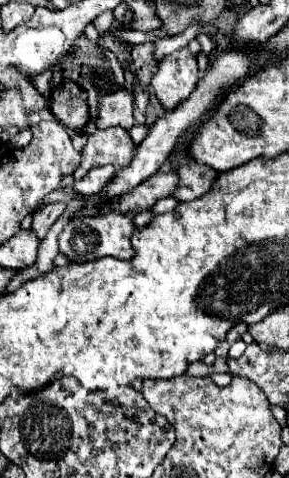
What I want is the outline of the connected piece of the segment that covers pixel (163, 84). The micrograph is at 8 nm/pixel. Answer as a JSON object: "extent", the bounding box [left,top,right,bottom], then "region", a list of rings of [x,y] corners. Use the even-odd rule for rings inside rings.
{"extent":[151,47,197,111],"region":[[[185,47],[163,57],[157,73],[151,79],[151,87],[161,105],[171,111],[191,95],[191,91],[197,87],[197,81],[197,59]]]}

